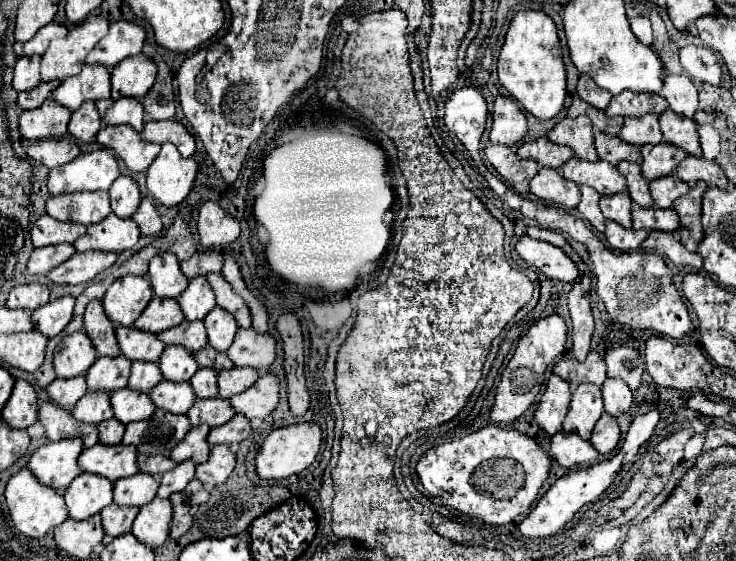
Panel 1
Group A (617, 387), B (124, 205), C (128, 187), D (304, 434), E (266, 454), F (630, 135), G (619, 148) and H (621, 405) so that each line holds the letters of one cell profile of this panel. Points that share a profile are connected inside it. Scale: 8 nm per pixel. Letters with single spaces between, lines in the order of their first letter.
A H
B C
D E
F
G

